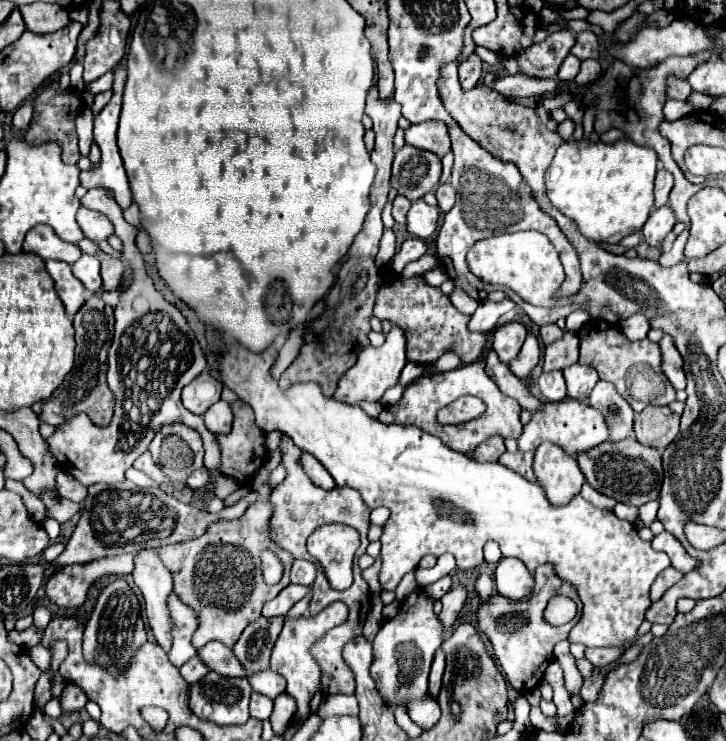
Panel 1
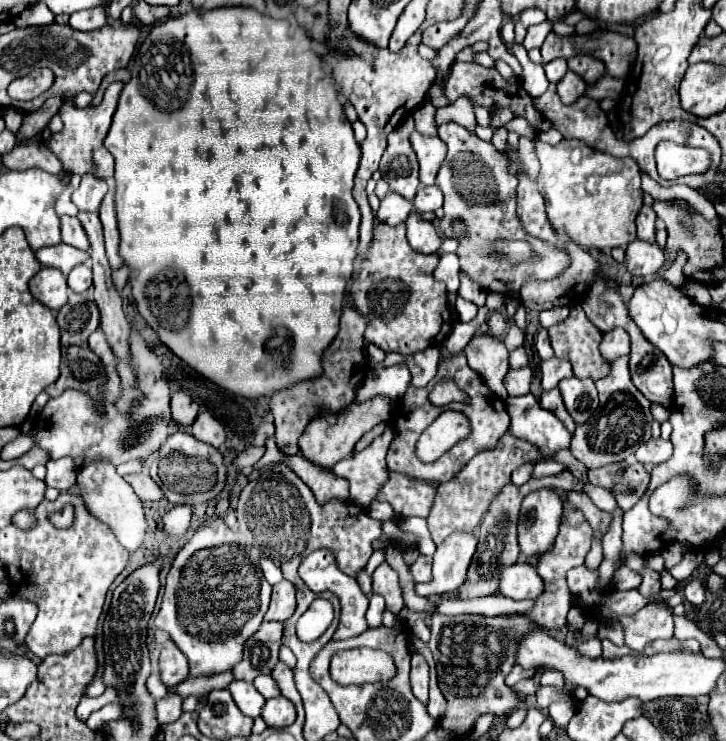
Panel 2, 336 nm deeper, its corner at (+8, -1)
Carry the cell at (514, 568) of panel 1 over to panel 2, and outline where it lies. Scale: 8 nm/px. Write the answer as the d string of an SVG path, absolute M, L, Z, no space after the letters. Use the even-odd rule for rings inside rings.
M515 563L501 571L499 593L511 599L537 599L543 593L543 581L531 563Z

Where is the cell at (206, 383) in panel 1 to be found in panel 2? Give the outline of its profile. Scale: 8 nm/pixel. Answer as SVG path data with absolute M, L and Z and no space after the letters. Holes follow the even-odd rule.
M183 391L173 393L171 397L171 415L181 427L191 427L199 413L199 405Z

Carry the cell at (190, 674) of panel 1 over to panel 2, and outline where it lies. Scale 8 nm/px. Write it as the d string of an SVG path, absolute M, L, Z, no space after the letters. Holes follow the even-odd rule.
M177 693L165 695L163 699L157 701L157 721L159 723L175 721L183 713L181 705L183 705L183 697L181 695L177 695Z

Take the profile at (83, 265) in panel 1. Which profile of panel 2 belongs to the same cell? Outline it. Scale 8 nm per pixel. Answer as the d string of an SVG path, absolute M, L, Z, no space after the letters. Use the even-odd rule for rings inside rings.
M77 265L69 275L67 275L67 283L75 293L85 293L91 289L93 279L91 279L91 269L87 265Z

